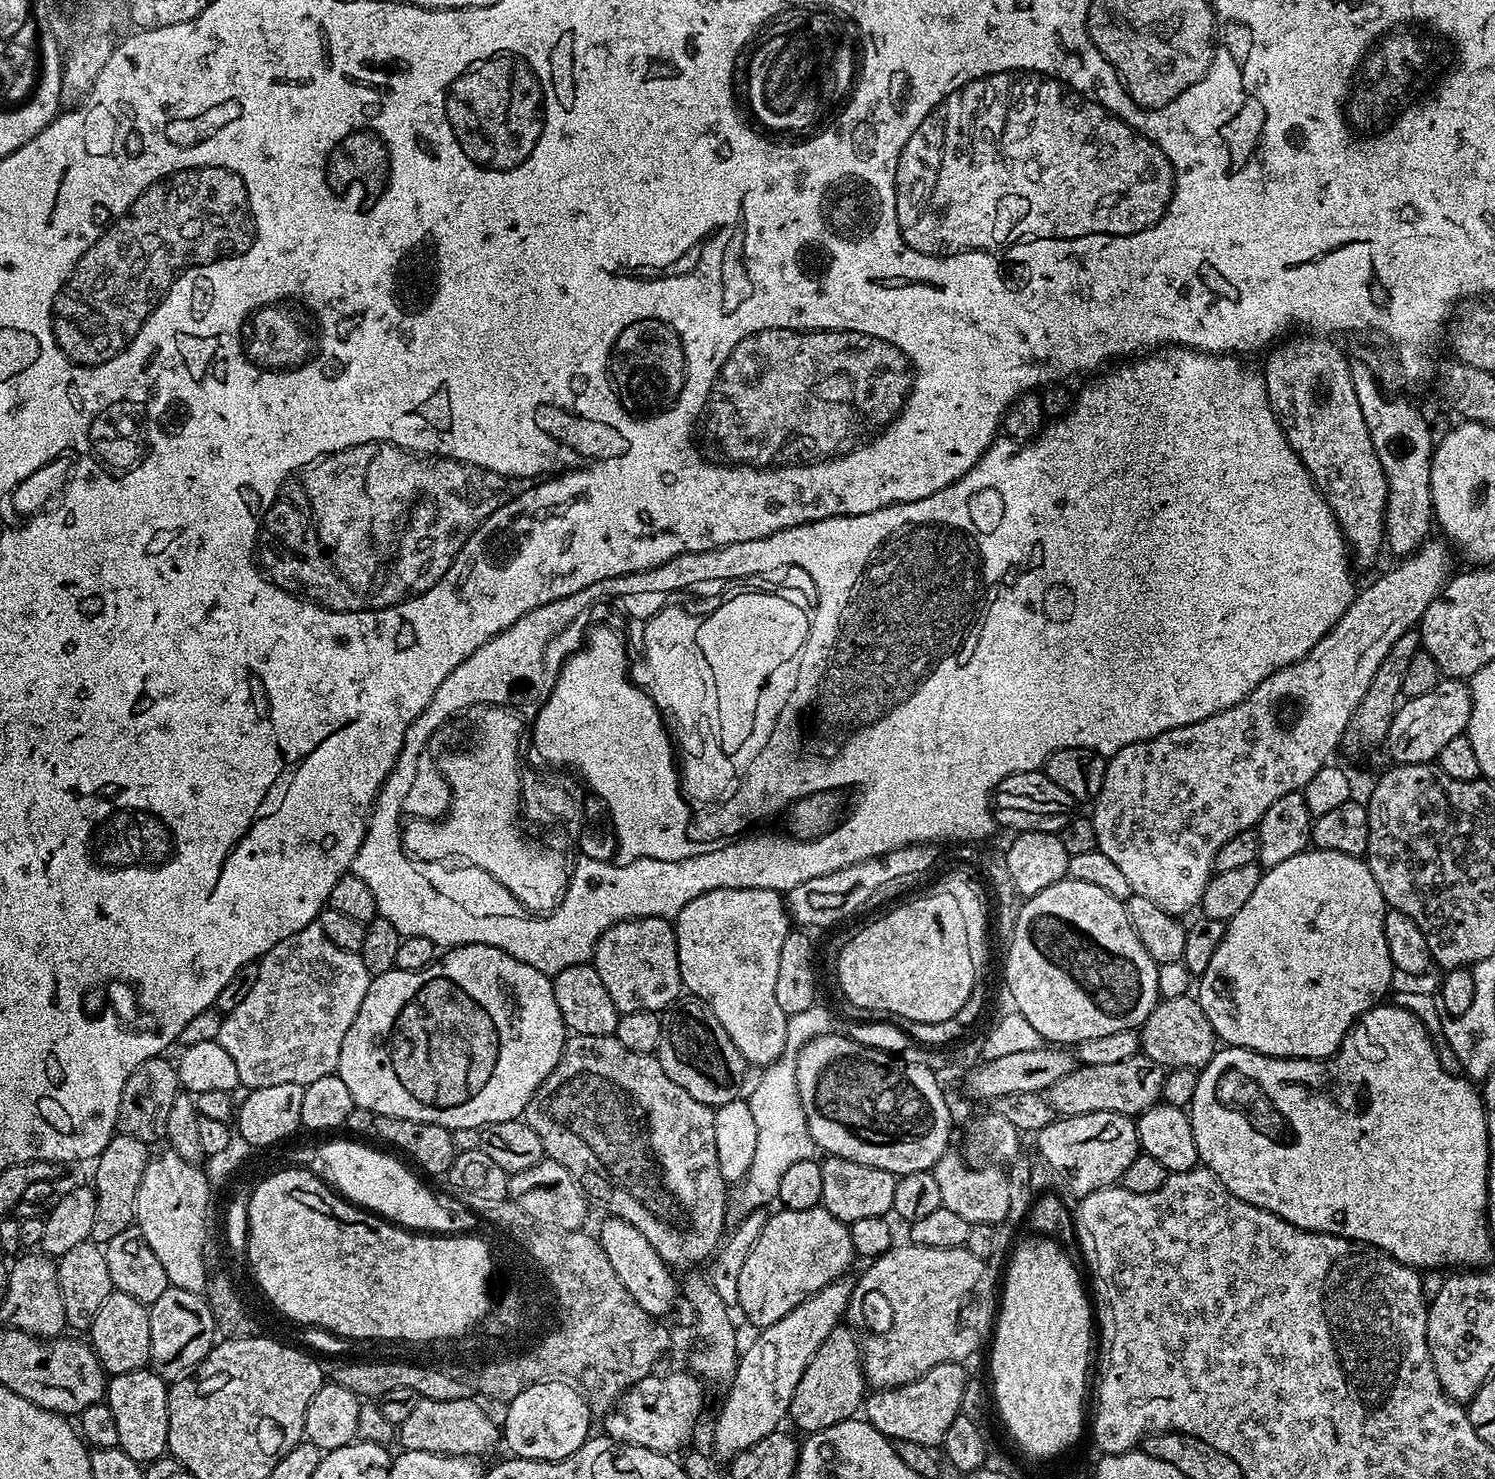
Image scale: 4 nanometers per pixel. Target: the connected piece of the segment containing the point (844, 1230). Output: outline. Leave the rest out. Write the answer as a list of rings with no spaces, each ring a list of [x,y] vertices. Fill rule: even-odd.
[[[823,1206],[810,1210],[776,1210],[768,1217],[765,1228],[758,1234],[758,1240],[749,1257],[743,1263],[738,1281],[737,1305],[744,1311],[744,1316],[756,1327],[756,1330],[769,1328],[778,1318],[786,1318],[794,1306],[810,1298],[818,1290],[822,1290],[830,1282],[841,1279],[844,1272],[854,1261],[850,1230],[834,1214],[830,1214]]]

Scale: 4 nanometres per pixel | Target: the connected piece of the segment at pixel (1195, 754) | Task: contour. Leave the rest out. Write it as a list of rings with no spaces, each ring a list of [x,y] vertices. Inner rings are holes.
[[[1429,538],[1425,540],[1417,552],[1403,557],[1397,563],[1400,564],[1397,568],[1392,568],[1385,576],[1378,577],[1369,588],[1361,587],[1352,600],[1352,605],[1346,610],[1346,614],[1342,614],[1339,622],[1317,642],[1314,650],[1307,652],[1298,662],[1285,668],[1279,668],[1277,672],[1270,674],[1262,682],[1258,682],[1256,689],[1241,704],[1235,704],[1233,708],[1223,708],[1218,714],[1214,714],[1202,722],[1171,728],[1149,740],[1127,744],[1122,746],[1122,750],[1118,750],[1113,756],[1107,757],[1106,778],[1102,778],[1102,790],[1096,795],[1095,801],[1091,805],[1093,808],[1092,812],[1090,811],[1090,819],[1094,826],[1097,848],[1102,854],[1106,854],[1106,858],[1111,858],[1118,865],[1122,870],[1122,875],[1126,877],[1126,882],[1130,882],[1135,895],[1150,898],[1150,902],[1158,902],[1158,906],[1162,906],[1162,910],[1166,910],[1171,916],[1177,918],[1183,917],[1183,912],[1191,904],[1192,907],[1199,905],[1202,894],[1208,885],[1208,879],[1214,875],[1215,856],[1222,849],[1223,844],[1230,842],[1240,831],[1255,829],[1260,823],[1262,814],[1266,814],[1266,810],[1270,810],[1270,806],[1274,806],[1274,802],[1278,802],[1278,798],[1291,792],[1303,790],[1306,782],[1310,782],[1310,778],[1314,778],[1314,774],[1318,774],[1318,770],[1333,759],[1332,751],[1337,751],[1340,748],[1340,739],[1344,736],[1346,726],[1350,722],[1358,702],[1362,702],[1366,690],[1370,690],[1370,682],[1374,682],[1374,674],[1378,674],[1378,666],[1382,666],[1382,658],[1386,658],[1386,654],[1390,654],[1390,646],[1394,646],[1394,642],[1398,642],[1398,638],[1402,638],[1402,634],[1413,631],[1419,625],[1426,606],[1430,606],[1430,602],[1434,602],[1440,589],[1448,583],[1450,579],[1448,567],[1452,564],[1451,555],[1453,556],[1453,553],[1443,539]]]

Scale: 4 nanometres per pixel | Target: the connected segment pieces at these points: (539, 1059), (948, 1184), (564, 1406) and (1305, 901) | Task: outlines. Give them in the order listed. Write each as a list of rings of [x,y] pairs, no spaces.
[[[462,944],[459,948],[447,949],[443,955],[433,960],[429,968],[417,972],[393,968],[386,974],[372,977],[372,984],[366,990],[366,998],[362,998],[362,1006],[358,1006],[358,1018],[354,1018],[350,1030],[346,1030],[346,1038],[342,1038],[342,1054],[338,1054],[336,1072],[342,1078],[342,1082],[346,1082],[346,1090],[350,1090],[353,1105],[372,1111],[375,1117],[389,1116],[414,1122],[430,1122],[449,1130],[481,1129],[494,1122],[519,1120],[527,1113],[530,1098],[536,1093],[538,1086],[546,1082],[554,1066],[558,1066],[565,1039],[562,1010],[558,1010],[558,1002],[554,1002],[552,981],[545,972],[534,970],[534,966],[526,966],[526,962],[518,962],[518,958],[494,946]]]
[[[949,1150],[938,1158],[938,1162],[930,1170],[938,1182],[938,1190],[942,1193],[943,1208],[954,1210],[954,1214],[966,1218],[973,1224],[1004,1224],[1010,1210],[1010,1186],[1008,1173],[1003,1167],[976,1168],[968,1164],[962,1166],[963,1155],[959,1151]]]
[[[547,1380],[530,1386],[518,1394],[518,1398],[507,1401],[508,1413],[502,1420],[502,1440],[508,1443],[513,1457],[521,1460],[566,1460],[577,1452],[589,1439],[588,1427],[594,1417],[588,1411],[579,1388],[563,1380]]]
[[[1313,847],[1311,850],[1305,850],[1294,854],[1294,858],[1286,858],[1286,862],[1278,862],[1278,866],[1267,869],[1261,875],[1258,886],[1254,890],[1254,894],[1250,894],[1250,898],[1246,901],[1246,906],[1242,906],[1242,910],[1238,910],[1238,914],[1234,914],[1232,920],[1227,921],[1224,937],[1222,942],[1218,942],[1218,950],[1214,950],[1214,958],[1210,958],[1210,966],[1206,966],[1206,970],[1198,977],[1200,984],[1200,993],[1198,999],[1202,1010],[1206,1014],[1206,1018],[1210,1018],[1210,1026],[1214,1026],[1217,1041],[1223,1042],[1225,1045],[1233,1048],[1249,1048],[1252,1052],[1257,1052],[1263,1056],[1282,1056],[1294,1060],[1327,1060],[1328,1057],[1334,1056],[1340,1049],[1340,1044],[1344,1040],[1344,1035],[1350,1031],[1352,1025],[1356,1023],[1356,1019],[1363,1012],[1369,1012],[1375,1008],[1377,1004],[1385,999],[1384,996],[1390,992],[1392,988],[1393,966],[1390,958],[1390,946],[1386,946],[1386,930],[1384,929],[1384,919],[1388,913],[1389,906],[1384,900],[1382,890],[1378,890],[1378,882],[1374,882],[1374,874],[1370,874],[1367,863],[1359,856],[1351,856],[1350,854],[1338,854],[1338,850],[1326,850],[1325,848]]]

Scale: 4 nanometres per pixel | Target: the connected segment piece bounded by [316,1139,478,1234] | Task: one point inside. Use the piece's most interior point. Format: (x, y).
(379, 1179)

